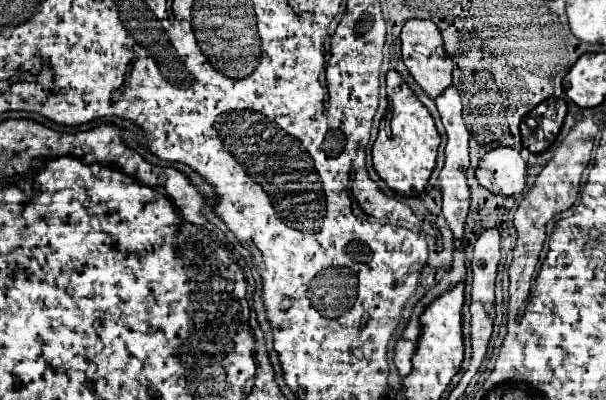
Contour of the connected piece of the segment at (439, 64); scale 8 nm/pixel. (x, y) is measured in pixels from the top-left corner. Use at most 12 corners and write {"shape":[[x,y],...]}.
{"shape":[[432,21],[404,23],[402,59],[436,99],[452,83],[452,61]]}

